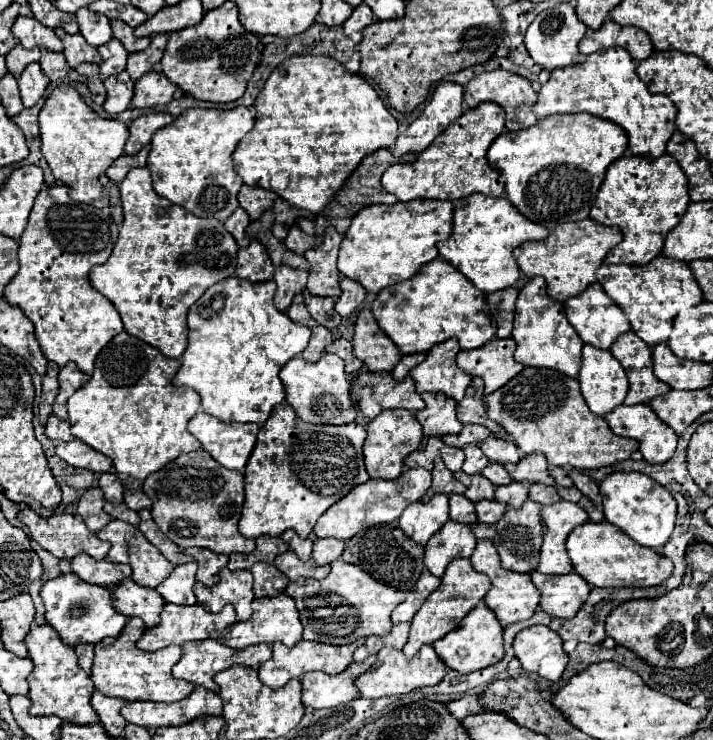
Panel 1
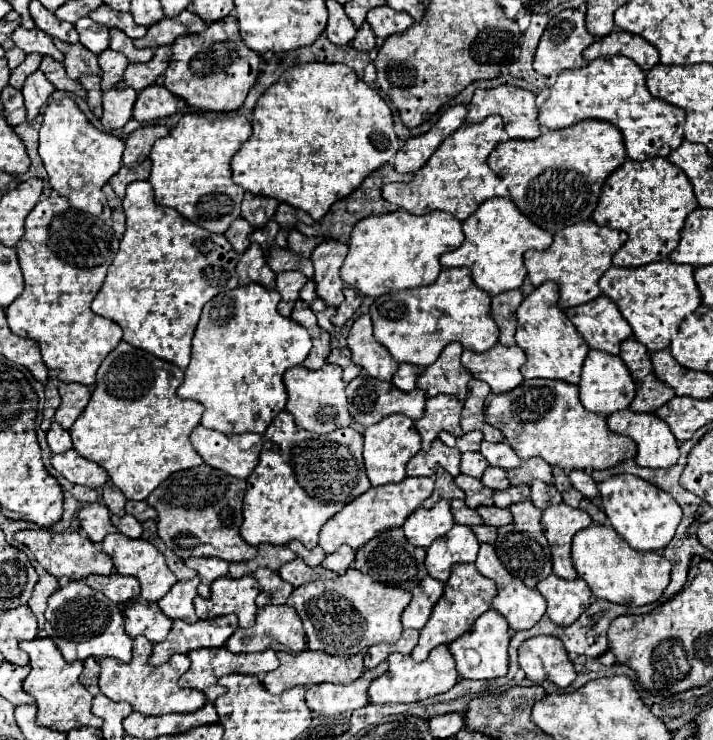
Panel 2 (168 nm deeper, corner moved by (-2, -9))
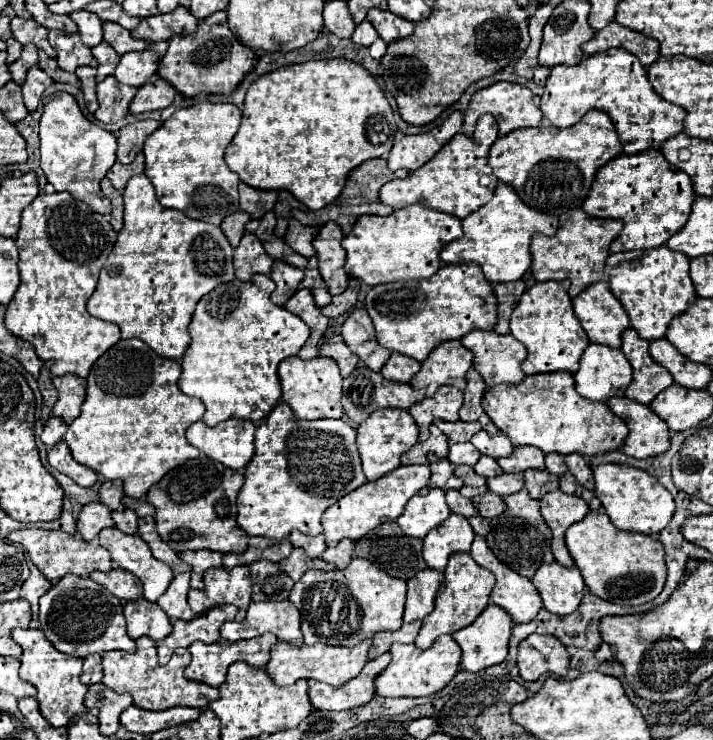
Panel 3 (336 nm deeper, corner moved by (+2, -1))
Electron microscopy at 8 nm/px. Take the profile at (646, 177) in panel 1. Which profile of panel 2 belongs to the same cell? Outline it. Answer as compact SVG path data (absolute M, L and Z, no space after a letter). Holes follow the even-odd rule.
M667 159L627 161L613 171L603 185L593 219L597 225L621 229L629 235L625 245L613 255L615 267L641 267L663 261L679 243L685 217L697 209L697 199L687 175Z

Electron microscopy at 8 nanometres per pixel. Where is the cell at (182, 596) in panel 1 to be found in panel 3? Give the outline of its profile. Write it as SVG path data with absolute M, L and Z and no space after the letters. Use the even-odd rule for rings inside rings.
M183 573L177 575L167 587L167 591L157 599L157 605L167 613L171 621L177 619L189 621L191 617L195 617L187 605L187 591L189 591L189 573Z

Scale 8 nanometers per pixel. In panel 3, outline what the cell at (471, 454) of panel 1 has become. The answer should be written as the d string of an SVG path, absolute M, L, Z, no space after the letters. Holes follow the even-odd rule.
M451 443L447 459L453 465L475 465L481 453L473 447L473 443Z

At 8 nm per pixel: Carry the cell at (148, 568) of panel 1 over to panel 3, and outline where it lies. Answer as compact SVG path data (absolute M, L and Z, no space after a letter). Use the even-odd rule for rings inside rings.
M111 527L99 533L99 543L111 553L111 559L119 563L121 569L139 577L147 601L155 603L167 591L173 571L151 555L151 549L139 535L127 535L117 527Z

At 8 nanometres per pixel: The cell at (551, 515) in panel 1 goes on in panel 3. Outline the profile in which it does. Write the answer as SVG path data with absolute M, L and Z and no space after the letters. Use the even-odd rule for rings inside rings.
M555 489L541 499L541 515L553 531L553 555L563 567L573 565L573 557L565 547L565 531L575 521L581 521L587 513L589 505L581 497L567 495L561 489Z

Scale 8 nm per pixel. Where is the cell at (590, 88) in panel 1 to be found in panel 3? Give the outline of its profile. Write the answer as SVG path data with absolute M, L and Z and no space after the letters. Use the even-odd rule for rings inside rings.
M607 49L595 53L579 65L559 65L551 69L541 97L541 111L555 127L571 127L583 119L591 109L605 111L619 133L625 153L639 153L647 147L659 147L669 137L683 131L685 111L659 97L647 81L647 69L635 55L623 49Z

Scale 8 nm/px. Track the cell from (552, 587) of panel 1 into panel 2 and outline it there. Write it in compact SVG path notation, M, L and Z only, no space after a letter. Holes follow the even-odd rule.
M549 575L537 583L537 591L547 601L547 617L555 625L571 625L591 605L591 591L583 579L565 581Z

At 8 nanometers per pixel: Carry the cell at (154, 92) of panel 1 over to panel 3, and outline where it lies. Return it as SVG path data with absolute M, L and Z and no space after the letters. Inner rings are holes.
M153 75L143 87L139 87L137 95L131 101L129 111L133 115L139 115L139 113L145 113L145 111L165 109L173 103L175 93L177 91L165 79L161 79L159 75Z

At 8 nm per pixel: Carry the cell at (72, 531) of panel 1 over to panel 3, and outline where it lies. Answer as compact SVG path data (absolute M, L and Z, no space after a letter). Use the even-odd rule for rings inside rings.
M21 529L9 535L11 543L19 543L29 553L35 567L45 575L45 579L61 579L69 573L73 575L89 575L93 571L109 571L111 569L111 555L99 547L99 541L83 541L75 535L63 531L47 531L47 529Z

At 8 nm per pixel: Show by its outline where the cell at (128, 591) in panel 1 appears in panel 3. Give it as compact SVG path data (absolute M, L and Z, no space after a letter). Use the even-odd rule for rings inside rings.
M147 599L129 601L125 605L125 619L127 619L127 633L131 639L151 637L153 641L165 639L171 631L171 619L163 615L157 603L149 603Z

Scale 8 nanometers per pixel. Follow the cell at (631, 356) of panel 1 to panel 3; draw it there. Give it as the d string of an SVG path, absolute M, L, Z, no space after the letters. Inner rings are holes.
M627 329L623 333L621 351L633 367L633 381L625 391L629 399L649 405L663 389L673 385L673 375L651 359L649 341L641 339L635 329Z

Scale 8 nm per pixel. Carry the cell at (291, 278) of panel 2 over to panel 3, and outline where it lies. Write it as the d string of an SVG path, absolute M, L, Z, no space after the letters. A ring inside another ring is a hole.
M275 261L273 269L271 269L271 279L277 285L271 295L271 301L277 305L283 305L297 291L297 287L303 279L303 271L285 261Z

